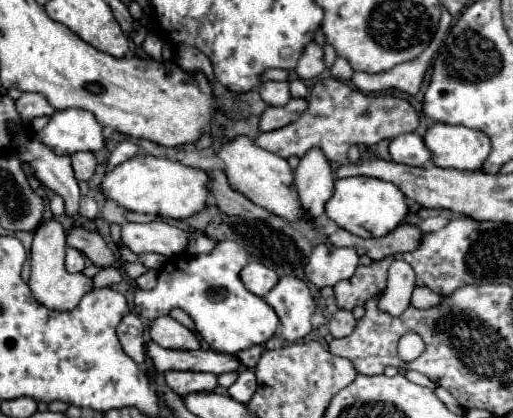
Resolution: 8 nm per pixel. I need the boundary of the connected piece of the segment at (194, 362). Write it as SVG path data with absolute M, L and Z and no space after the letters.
M154 341L148 343L148 357L154 361L158 373L176 369L176 371L208 371L220 375L228 371L238 371L242 365L236 355L218 353L212 349L196 349L196 351L166 349Z

